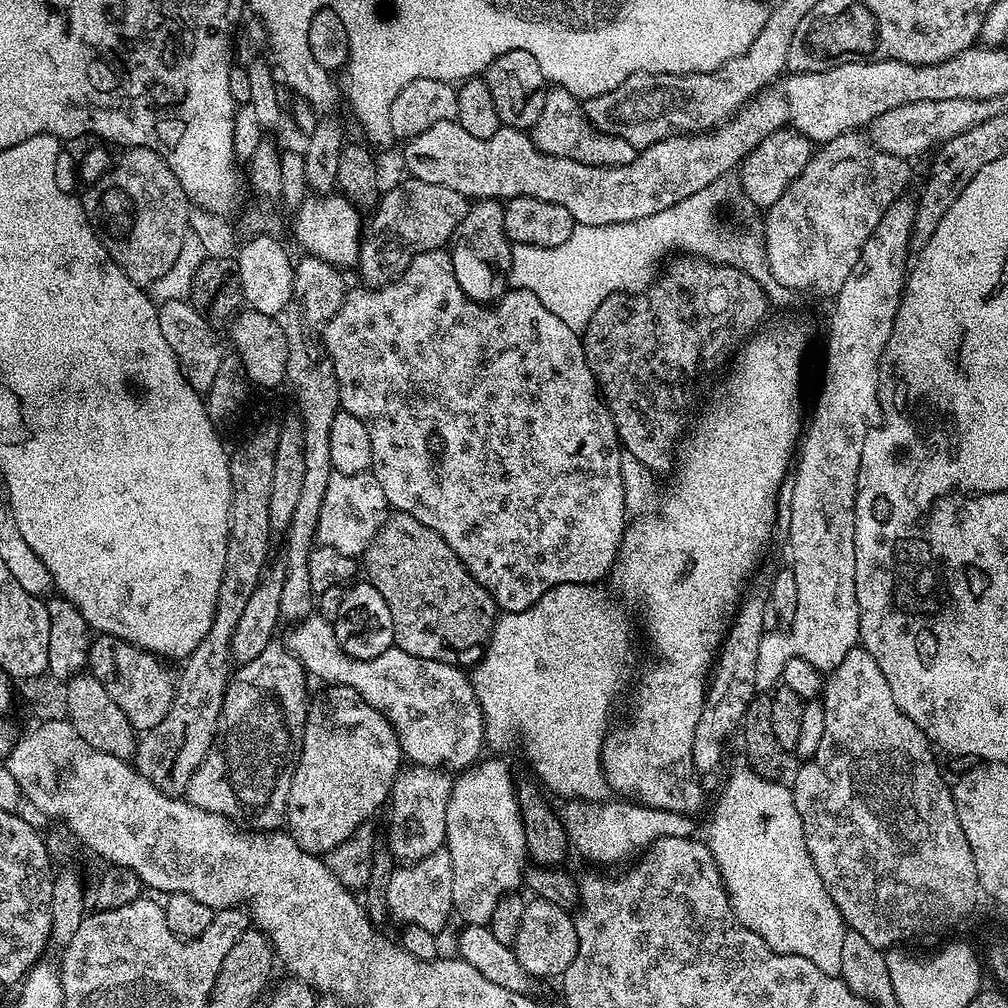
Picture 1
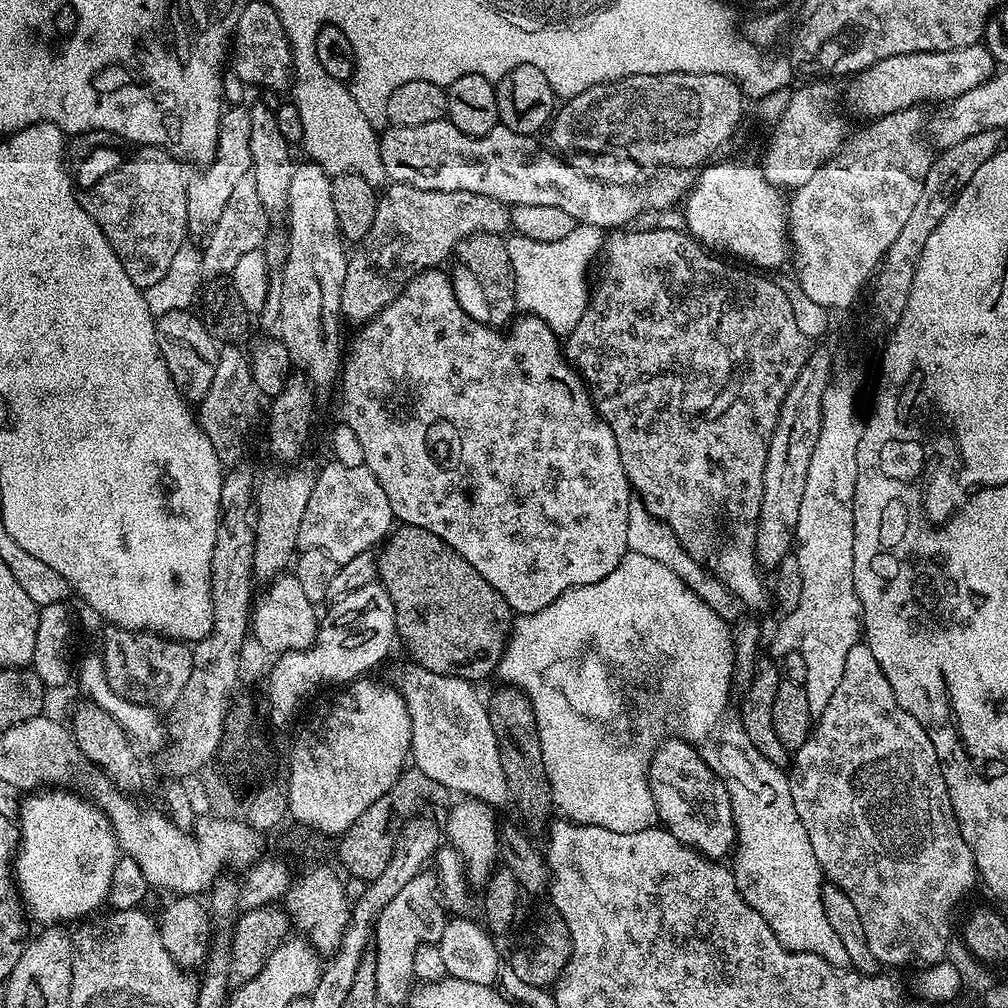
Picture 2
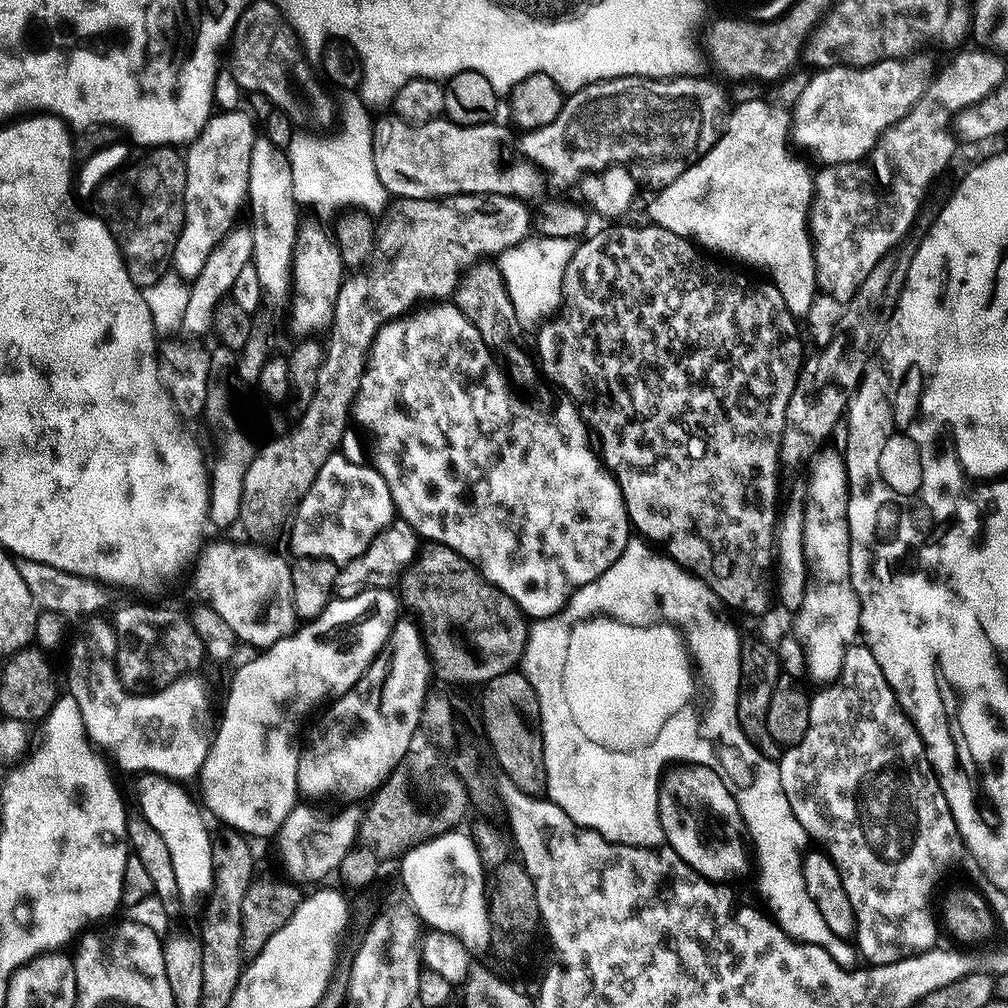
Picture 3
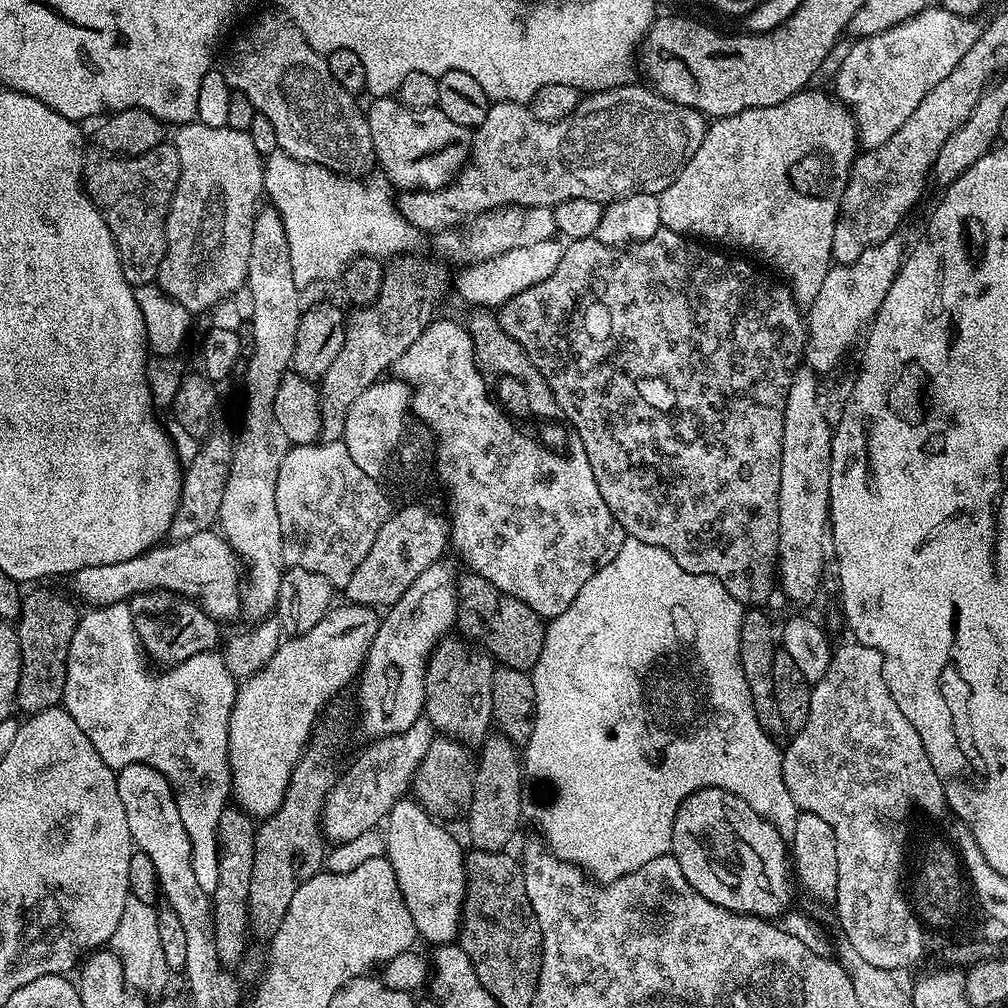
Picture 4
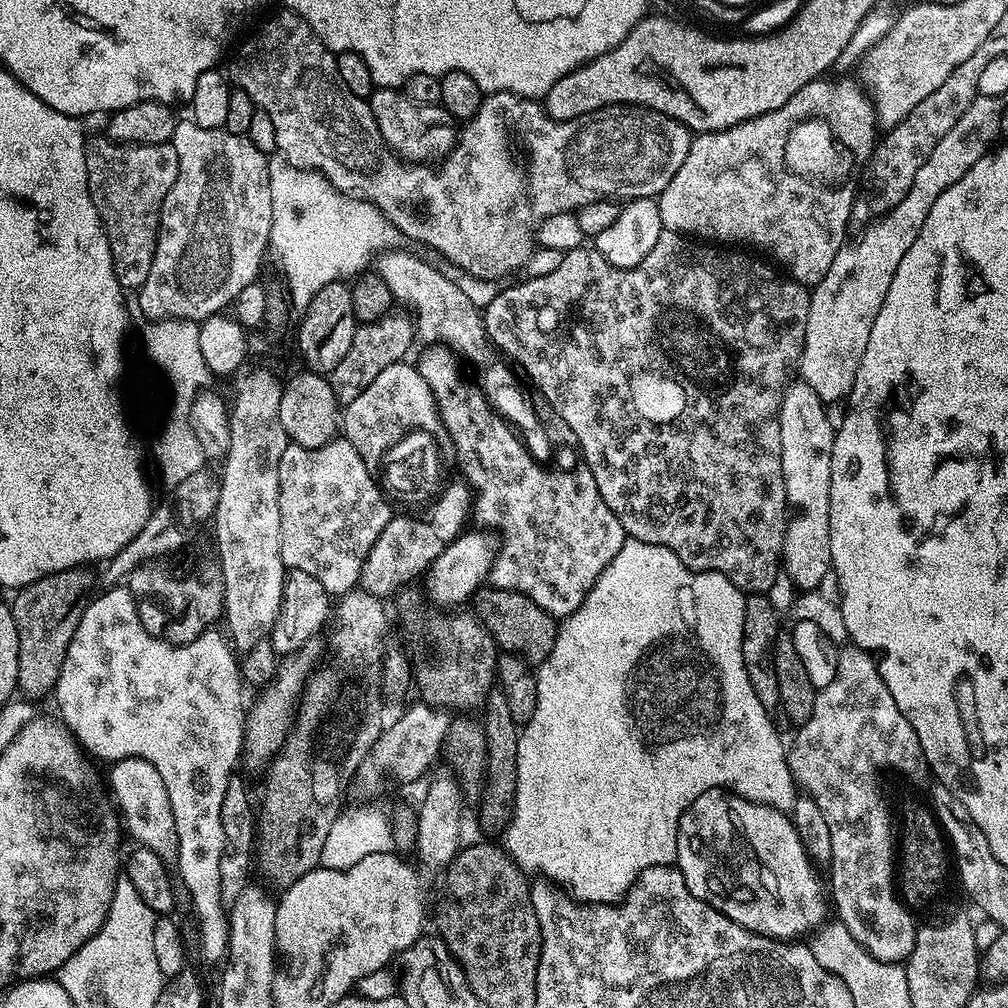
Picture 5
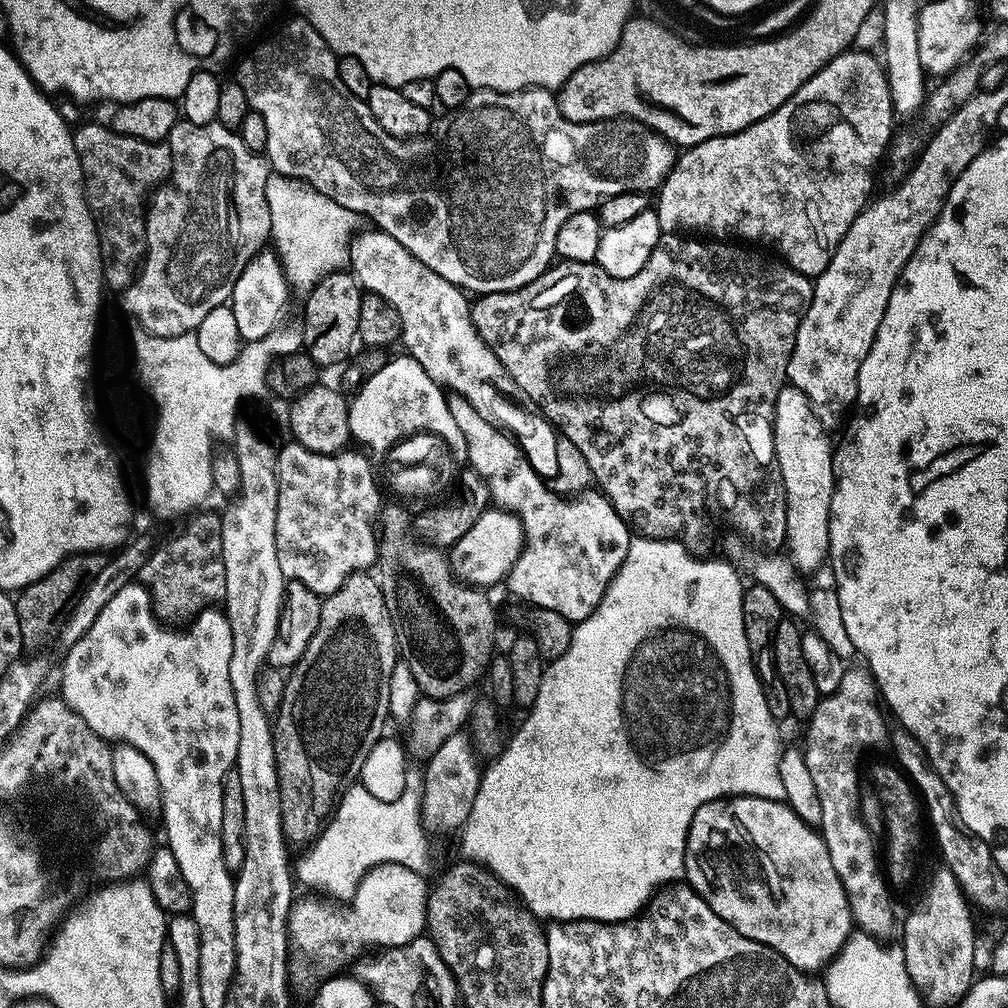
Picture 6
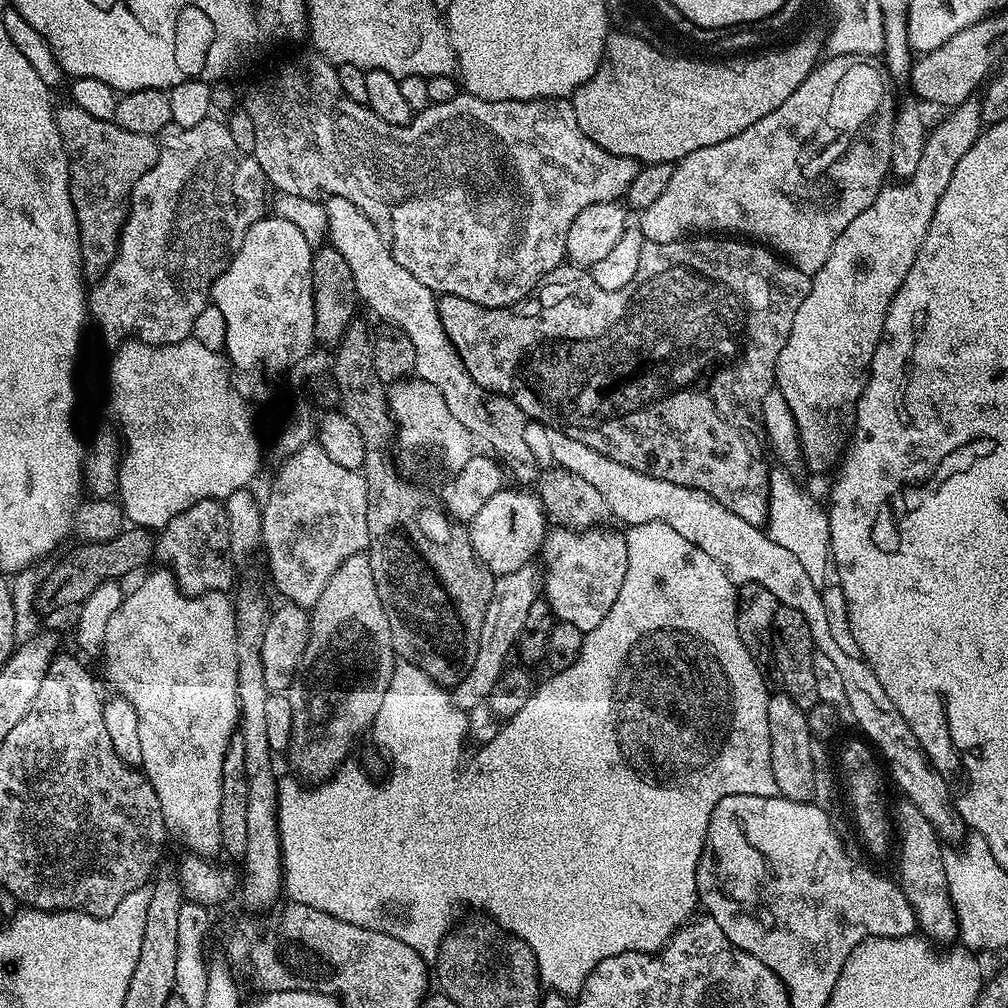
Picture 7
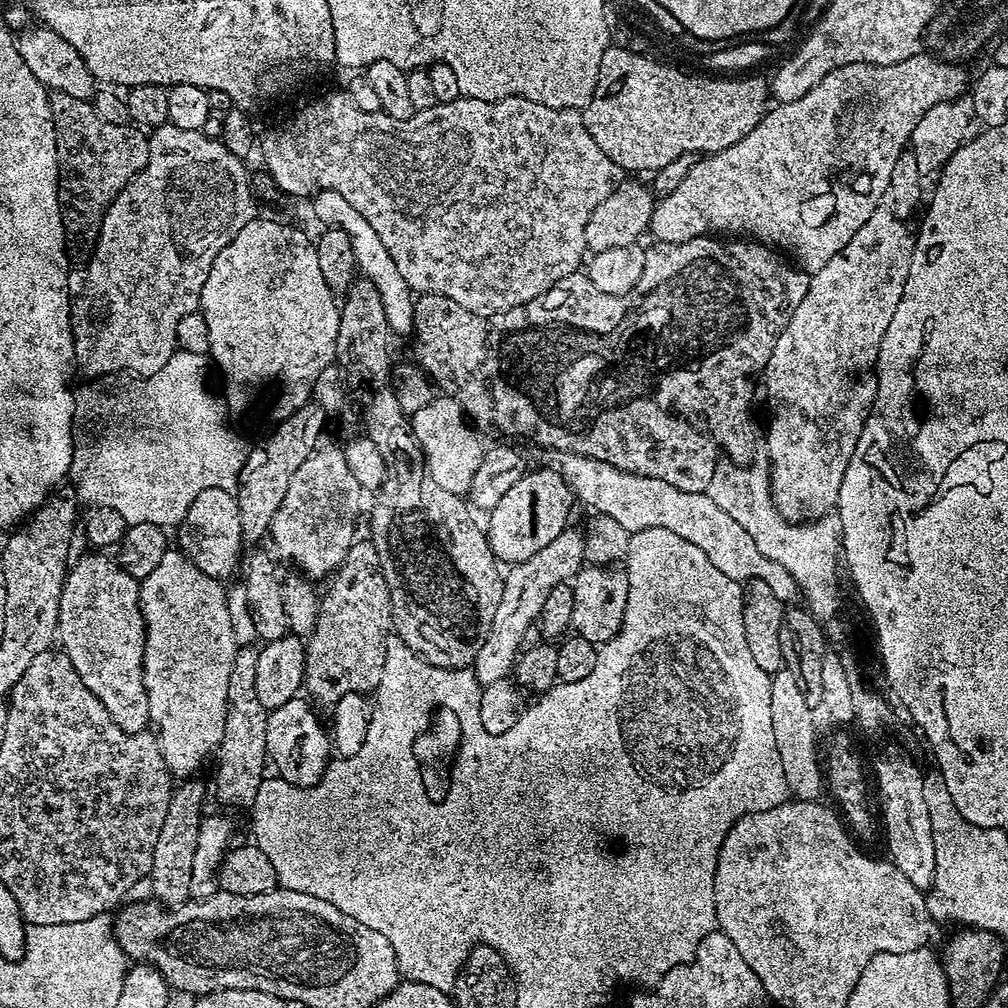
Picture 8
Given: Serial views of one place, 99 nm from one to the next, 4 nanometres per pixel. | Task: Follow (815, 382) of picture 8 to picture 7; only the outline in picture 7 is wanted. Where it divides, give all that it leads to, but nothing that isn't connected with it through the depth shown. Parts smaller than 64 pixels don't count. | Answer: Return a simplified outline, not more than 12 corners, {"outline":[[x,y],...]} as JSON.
{"outline":[[967,100],[834,242],[775,387],[806,464],[843,457],[884,319],[962,154]]}

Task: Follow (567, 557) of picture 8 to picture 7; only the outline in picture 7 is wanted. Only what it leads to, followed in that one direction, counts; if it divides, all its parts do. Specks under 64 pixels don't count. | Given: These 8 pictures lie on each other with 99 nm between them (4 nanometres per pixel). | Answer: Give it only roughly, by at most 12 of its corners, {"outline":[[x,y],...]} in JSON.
{"outline":[[532,566],[496,576],[470,674],[454,704],[497,691],[538,598]]}

